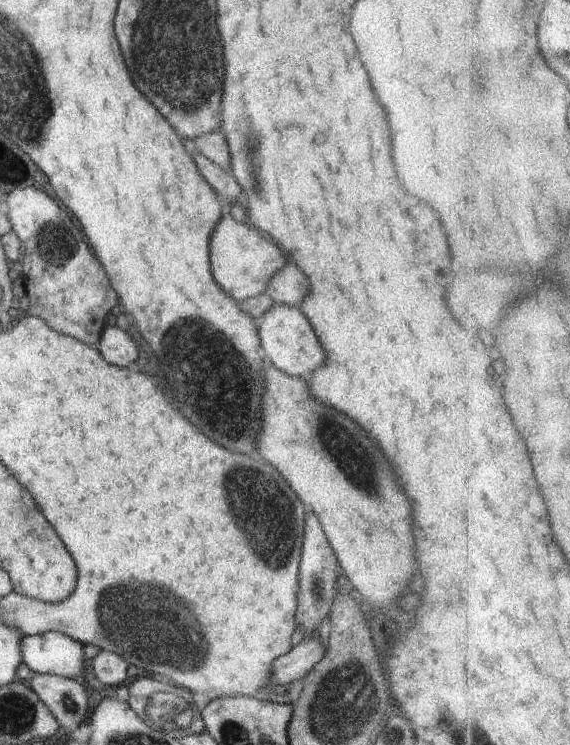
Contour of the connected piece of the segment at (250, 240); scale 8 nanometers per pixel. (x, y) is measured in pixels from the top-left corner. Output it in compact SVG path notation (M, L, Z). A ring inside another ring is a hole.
M231 215L218 220L210 240L210 268L216 284L236 302L264 294L268 280L284 266L286 258L272 240L262 238L256 230L251 230L245 222L236 221Z

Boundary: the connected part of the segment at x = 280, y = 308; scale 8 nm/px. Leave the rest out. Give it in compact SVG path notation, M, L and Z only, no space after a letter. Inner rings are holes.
M275 303L270 310L266 310L261 318L256 320L258 338L260 344L266 353L268 362L282 370L288 376L298 376L305 380L318 368L326 362L326 354L322 346L318 344L318 338L306 320L306 316L298 306L288 306L286 304Z

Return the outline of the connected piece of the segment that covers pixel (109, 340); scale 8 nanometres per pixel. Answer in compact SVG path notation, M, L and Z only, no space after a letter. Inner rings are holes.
M117 325L103 328L98 350L102 358L114 366L128 366L138 360L138 348L134 339Z

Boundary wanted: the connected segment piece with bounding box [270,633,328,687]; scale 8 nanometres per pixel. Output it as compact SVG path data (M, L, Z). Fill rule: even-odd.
M318 633L307 635L290 652L275 660L270 687L301 681L320 660L323 660L328 643L320 642L319 637Z

